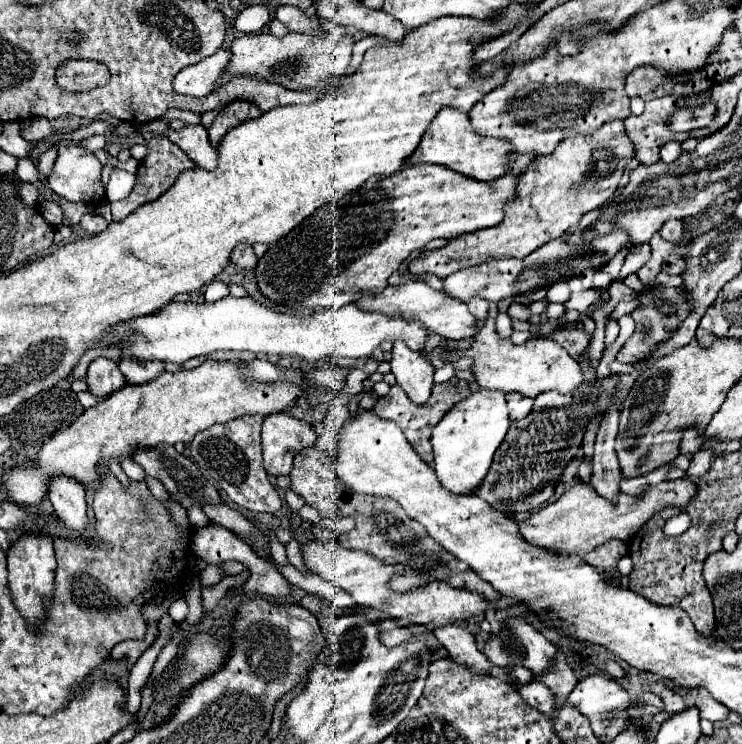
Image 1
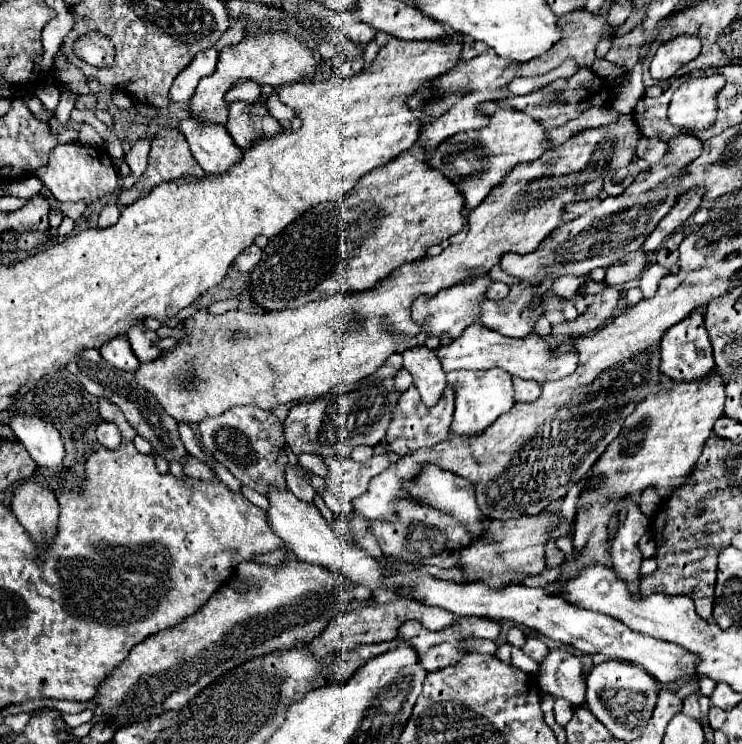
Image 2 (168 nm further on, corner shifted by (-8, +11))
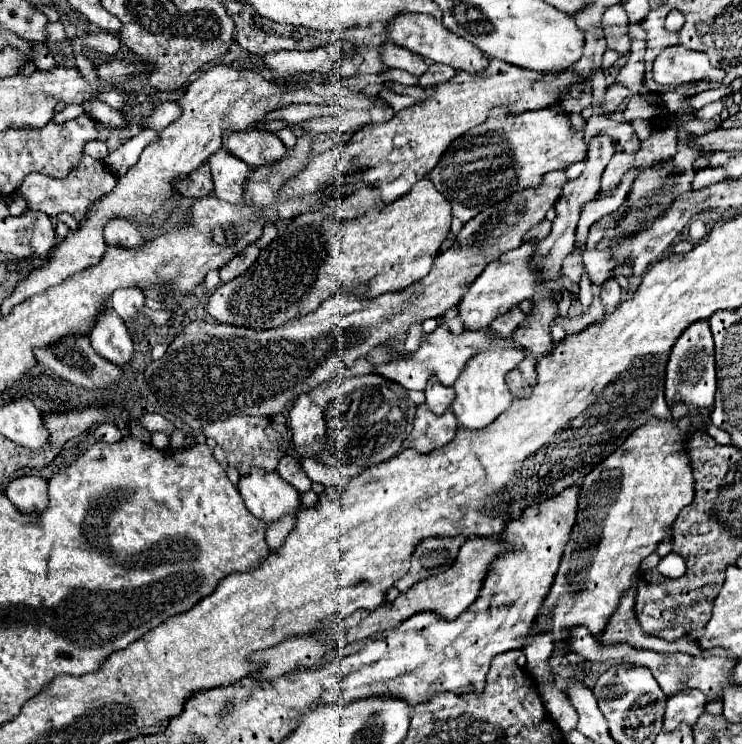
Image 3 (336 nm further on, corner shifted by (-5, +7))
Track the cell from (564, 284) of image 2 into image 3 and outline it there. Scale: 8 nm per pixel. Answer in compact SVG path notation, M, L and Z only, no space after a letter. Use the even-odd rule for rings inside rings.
M708 167L708 169L702 169L702 171L696 173L692 187L694 187L694 189L702 189L702 187L708 187L708 185L712 185L712 183L720 183L720 181L724 181L724 179L726 179L726 171Z

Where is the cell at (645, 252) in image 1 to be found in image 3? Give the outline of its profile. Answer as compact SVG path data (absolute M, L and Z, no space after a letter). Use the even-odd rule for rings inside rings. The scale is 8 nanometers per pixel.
M612 279L612 281L608 281L606 285L602 285L600 287L600 295L602 295L602 305L606 307L606 311L610 311L610 309L614 309L618 303L620 303L620 287L618 287L618 283Z

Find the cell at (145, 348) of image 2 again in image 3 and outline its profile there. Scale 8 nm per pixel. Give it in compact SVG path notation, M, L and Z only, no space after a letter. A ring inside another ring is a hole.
M136 287L128 289L116 289L110 297L110 305L114 305L114 311L126 321L128 329L144 331L148 329L148 317L140 313L144 307L144 293Z

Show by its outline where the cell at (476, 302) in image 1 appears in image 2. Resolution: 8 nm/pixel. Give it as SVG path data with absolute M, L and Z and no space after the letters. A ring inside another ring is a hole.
M493 281L493 283L487 287L487 297L489 297L489 299L495 299L495 301L507 297L507 293L509 293L509 285L505 285L505 283L501 283L501 281Z

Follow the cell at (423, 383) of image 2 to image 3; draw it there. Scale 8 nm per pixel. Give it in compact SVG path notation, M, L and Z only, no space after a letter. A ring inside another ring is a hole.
M430 377L424 393L426 393L426 405L436 415L442 415L446 409L450 409L456 395L452 387L442 387L438 381L434 381L434 377Z

